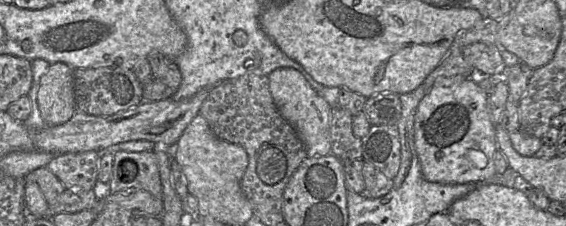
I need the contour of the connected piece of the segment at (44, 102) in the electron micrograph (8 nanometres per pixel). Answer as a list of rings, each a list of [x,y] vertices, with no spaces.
[[[66,63],[51,64],[41,77],[38,105],[48,125],[69,121],[77,111],[74,92],[74,68]]]

